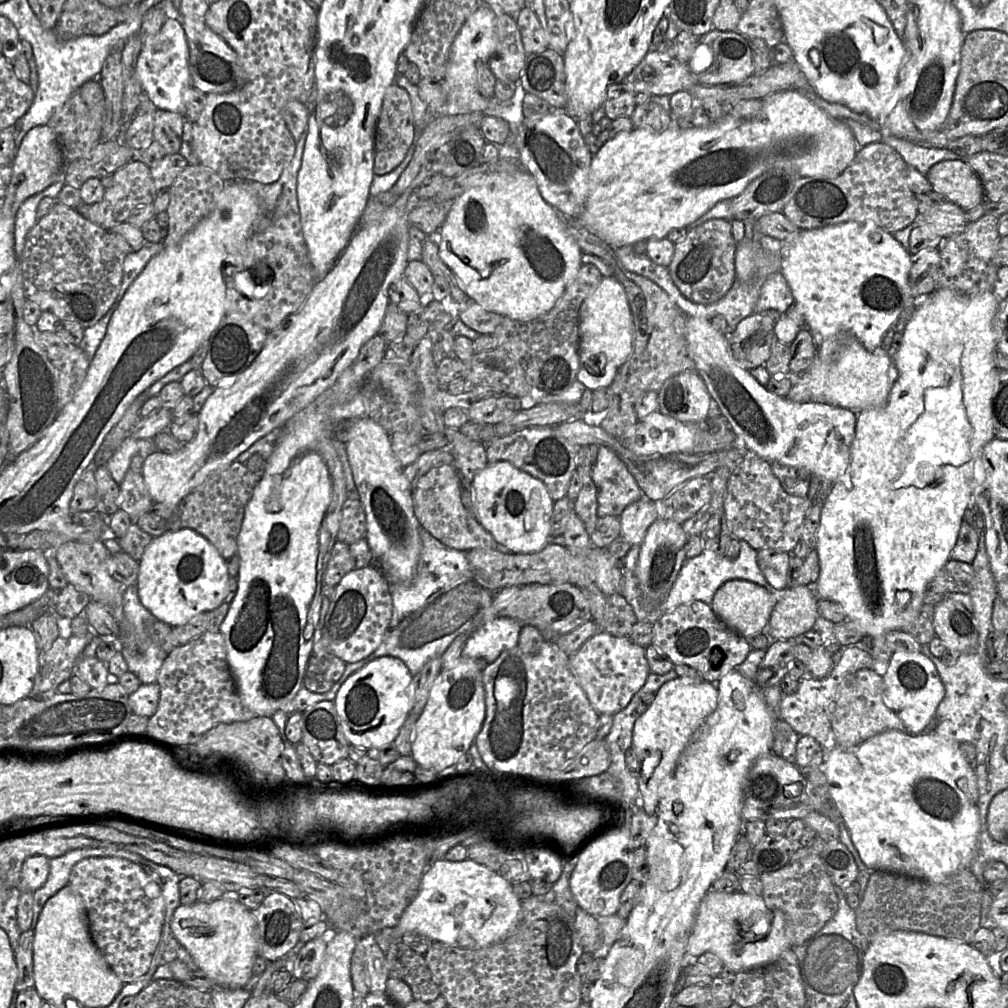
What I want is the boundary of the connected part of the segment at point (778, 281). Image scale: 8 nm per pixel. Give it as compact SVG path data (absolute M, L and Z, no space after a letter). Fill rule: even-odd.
M776 272L769 275L761 285L754 313L764 313L766 310L774 309L783 314L794 302L787 281L780 272Z

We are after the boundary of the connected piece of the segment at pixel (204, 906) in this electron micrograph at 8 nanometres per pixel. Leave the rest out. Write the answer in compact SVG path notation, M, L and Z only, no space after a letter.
M219 898L209 903L180 904L172 916L171 930L197 967L218 986L244 988L252 977L258 956L257 923L252 911L240 901Z

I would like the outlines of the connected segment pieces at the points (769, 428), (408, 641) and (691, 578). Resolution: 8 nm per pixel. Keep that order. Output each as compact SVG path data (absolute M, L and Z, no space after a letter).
M689 317L686 340L695 371L703 379L722 416L736 434L737 449L747 448L753 455L771 463L806 469L810 475L818 476L832 484L846 474L851 462L852 443L856 431L857 413L855 411L825 402L794 402L786 396L768 391L736 360L725 335L713 328L710 319Z
M422 528L421 553L415 577L407 583L394 583L390 587L392 617L381 644L368 657L346 664L340 684L369 662L383 656L402 660L412 676L432 658L442 656L460 635L468 634L462 656L492 662L505 650L518 646L523 624L511 617L495 617L483 622L490 607L493 592L477 582L466 552L445 546Z
M740 540L740 552L738 557L734 560L727 558L725 555L719 555L706 549L704 549L699 556L686 559L668 597L661 605L661 616L673 611L680 605L694 601L701 601L711 605L717 590L723 584L732 580L749 581L767 589L771 589L759 568L757 556L757 550L746 541Z

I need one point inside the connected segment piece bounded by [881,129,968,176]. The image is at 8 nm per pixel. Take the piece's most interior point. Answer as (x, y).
(922, 158)

